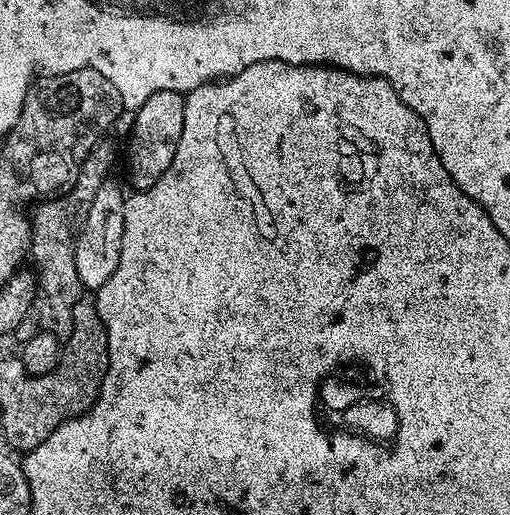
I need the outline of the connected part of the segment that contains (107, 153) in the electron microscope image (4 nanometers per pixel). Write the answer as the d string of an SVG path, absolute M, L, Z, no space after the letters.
M110 140L98 141L91 148L85 163L79 168L79 174L71 188L48 199L40 201L34 206L35 214L30 214L31 244L29 246L29 261L33 266L35 275L35 302L33 304L34 316L39 316L39 321L44 330L55 334L60 339L65 339L71 333L73 327L73 303L81 296L81 286L77 279L77 263L75 262L75 238L78 237L83 227L83 220L89 211L89 203L93 203L93 195L97 195L97 187L105 183L112 176L111 168L115 165L115 149L110 145Z

